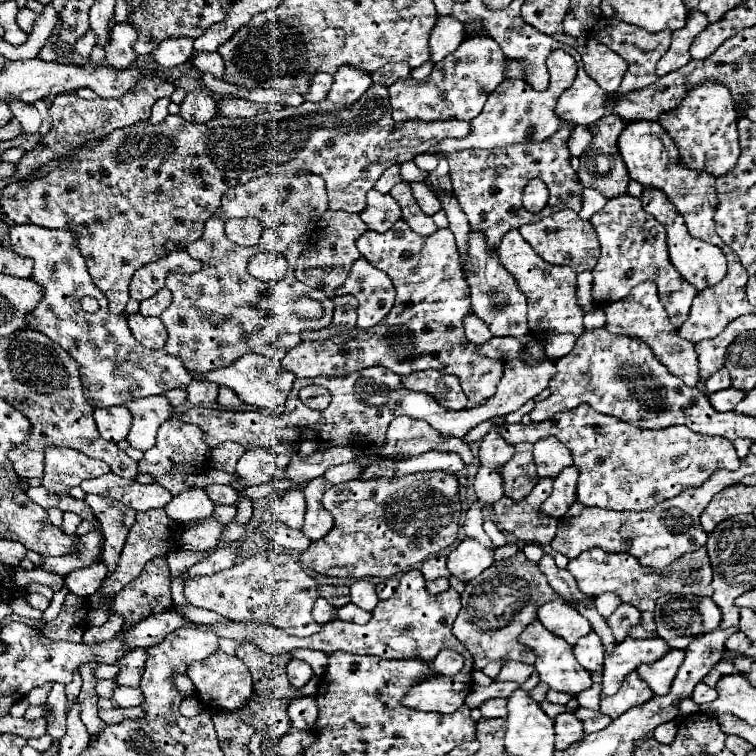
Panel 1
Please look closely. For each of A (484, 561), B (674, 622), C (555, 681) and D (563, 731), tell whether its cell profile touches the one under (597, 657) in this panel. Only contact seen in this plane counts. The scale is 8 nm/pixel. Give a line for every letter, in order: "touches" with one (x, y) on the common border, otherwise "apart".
A: apart
B: apart
C: touches (579, 662)
D: apart

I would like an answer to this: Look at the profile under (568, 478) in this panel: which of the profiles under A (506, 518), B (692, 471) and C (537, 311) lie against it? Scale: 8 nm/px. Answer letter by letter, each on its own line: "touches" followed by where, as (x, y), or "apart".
A: touches (545, 500)
B: touches (577, 479)
C: apart

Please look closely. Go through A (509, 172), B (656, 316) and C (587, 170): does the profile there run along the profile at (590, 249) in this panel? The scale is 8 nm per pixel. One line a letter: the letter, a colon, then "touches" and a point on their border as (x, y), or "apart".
A: touches (565, 208)
B: apart
C: apart

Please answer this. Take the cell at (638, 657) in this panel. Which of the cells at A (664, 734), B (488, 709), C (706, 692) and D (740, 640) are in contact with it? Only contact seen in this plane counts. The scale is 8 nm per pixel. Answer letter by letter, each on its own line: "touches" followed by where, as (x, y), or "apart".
A: apart
B: apart
C: apart
D: apart

